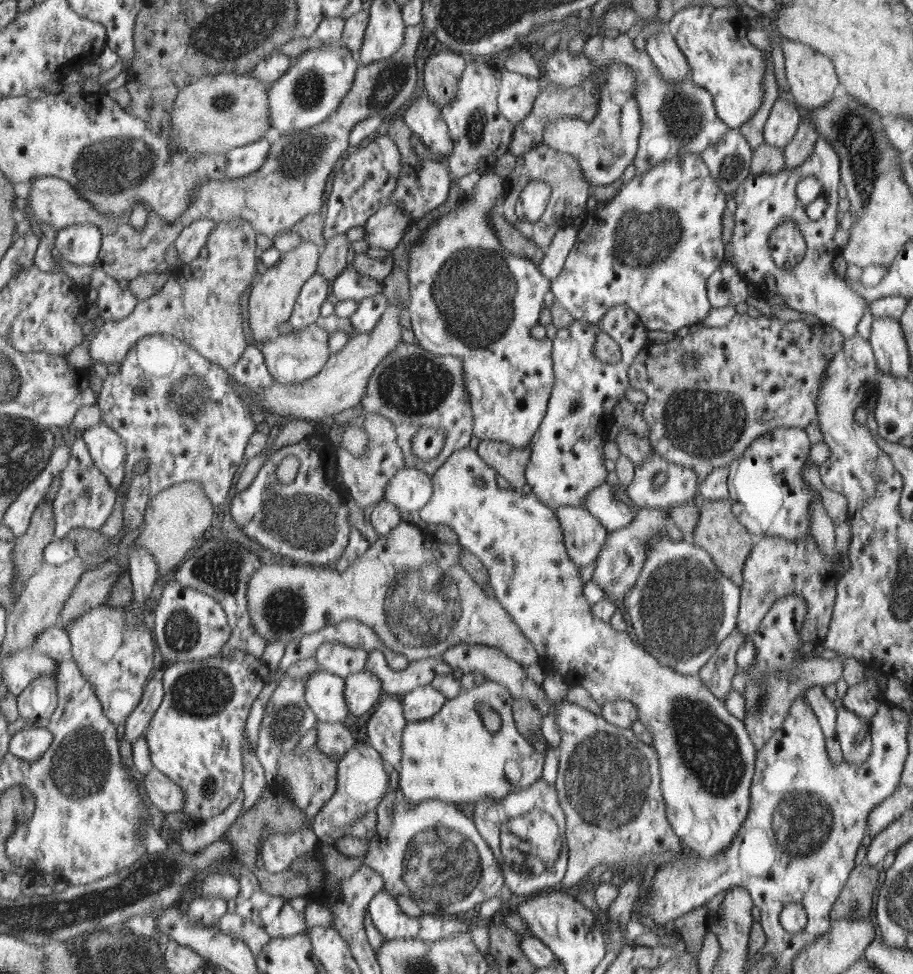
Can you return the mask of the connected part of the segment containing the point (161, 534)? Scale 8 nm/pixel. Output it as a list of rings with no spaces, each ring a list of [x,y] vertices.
[[[188,480],[175,484],[159,494],[147,504],[144,530],[135,539],[136,546],[148,550],[158,564],[159,576],[162,577],[181,566],[184,554],[194,546],[194,542],[208,530],[212,522],[212,502],[204,486]]]

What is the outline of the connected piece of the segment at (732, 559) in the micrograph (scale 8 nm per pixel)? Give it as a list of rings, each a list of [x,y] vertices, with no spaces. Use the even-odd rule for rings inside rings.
[[[728,498],[719,501],[705,500],[702,503],[699,520],[693,530],[691,541],[700,548],[707,549],[724,576],[735,581],[737,585],[743,586],[743,568],[746,566],[748,555],[751,554],[755,546],[756,539],[735,518]]]

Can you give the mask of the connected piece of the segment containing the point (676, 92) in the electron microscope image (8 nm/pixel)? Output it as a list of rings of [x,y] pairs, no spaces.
[[[592,33],[587,39],[583,52],[596,64],[596,68],[604,68],[612,62],[622,62],[632,66],[632,72],[637,77],[637,99],[641,106],[643,118],[643,130],[639,138],[639,150],[635,156],[634,166],[636,173],[644,174],[658,164],[666,163],[676,156],[698,154],[706,151],[712,144],[720,142],[730,130],[727,124],[719,117],[715,107],[715,99],[707,89],[700,87],[690,78],[668,83],[660,75],[655,61],[646,51],[640,51],[634,47],[633,40],[626,34],[618,38],[603,38],[602,33]]]

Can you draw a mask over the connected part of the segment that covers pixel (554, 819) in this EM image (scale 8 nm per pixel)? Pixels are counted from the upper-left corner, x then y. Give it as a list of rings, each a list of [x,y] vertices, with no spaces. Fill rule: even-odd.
[[[539,779],[529,788],[518,788],[502,800],[484,798],[474,804],[473,819],[480,836],[498,858],[506,878],[506,886],[510,888],[515,899],[552,891],[564,878],[567,871],[568,846],[565,840],[565,812],[559,804],[554,785]]]

